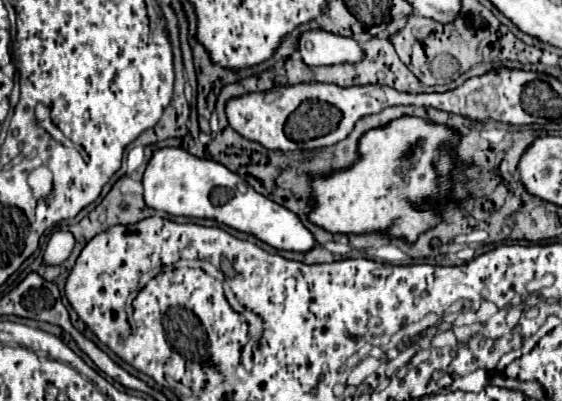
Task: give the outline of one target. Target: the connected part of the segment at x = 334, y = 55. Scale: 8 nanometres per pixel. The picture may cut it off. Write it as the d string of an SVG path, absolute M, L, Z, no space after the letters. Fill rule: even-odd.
M306 32L300 38L300 56L308 66L358 64L364 60L364 50L356 40L348 40L344 36L332 36L332 32Z

